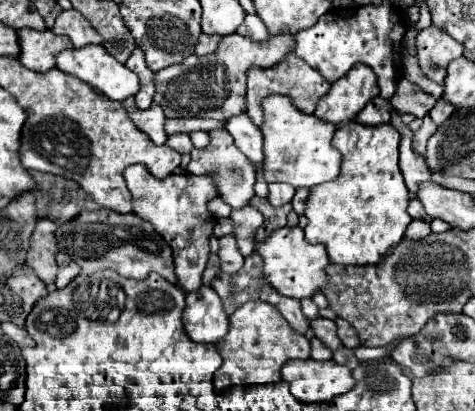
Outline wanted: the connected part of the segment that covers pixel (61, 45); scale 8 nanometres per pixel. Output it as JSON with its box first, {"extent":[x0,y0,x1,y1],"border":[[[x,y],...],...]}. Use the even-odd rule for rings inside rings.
{"extent":[19,30,73,72],"border":[[[19,30],[19,38],[21,38],[19,60],[33,72],[47,72],[55,68],[55,56],[65,48],[73,48],[67,36],[57,36],[51,30],[45,32]]]}

